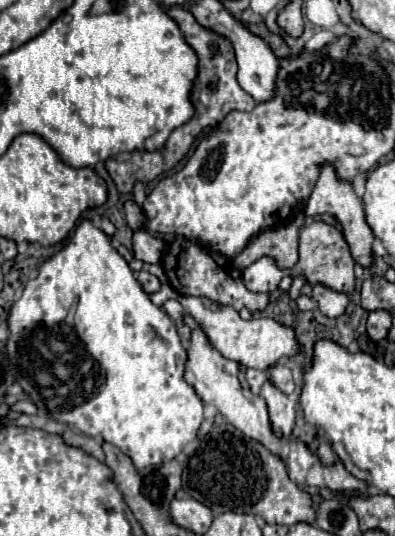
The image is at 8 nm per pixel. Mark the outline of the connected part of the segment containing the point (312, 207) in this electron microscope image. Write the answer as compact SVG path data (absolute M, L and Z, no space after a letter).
M322 163L320 165L320 175L318 175L318 181L316 181L316 187L306 203L306 217L314 217L318 213L330 213L334 215L343 229L343 234L350 251L352 251L352 257L356 259L358 265L362 267L370 267L372 265L372 243L374 243L374 233L372 229L368 227L366 219L364 219L364 209L362 209L362 201L356 197L354 193L354 187L352 183L348 181L342 181L336 177L336 169L332 167L332 163Z

